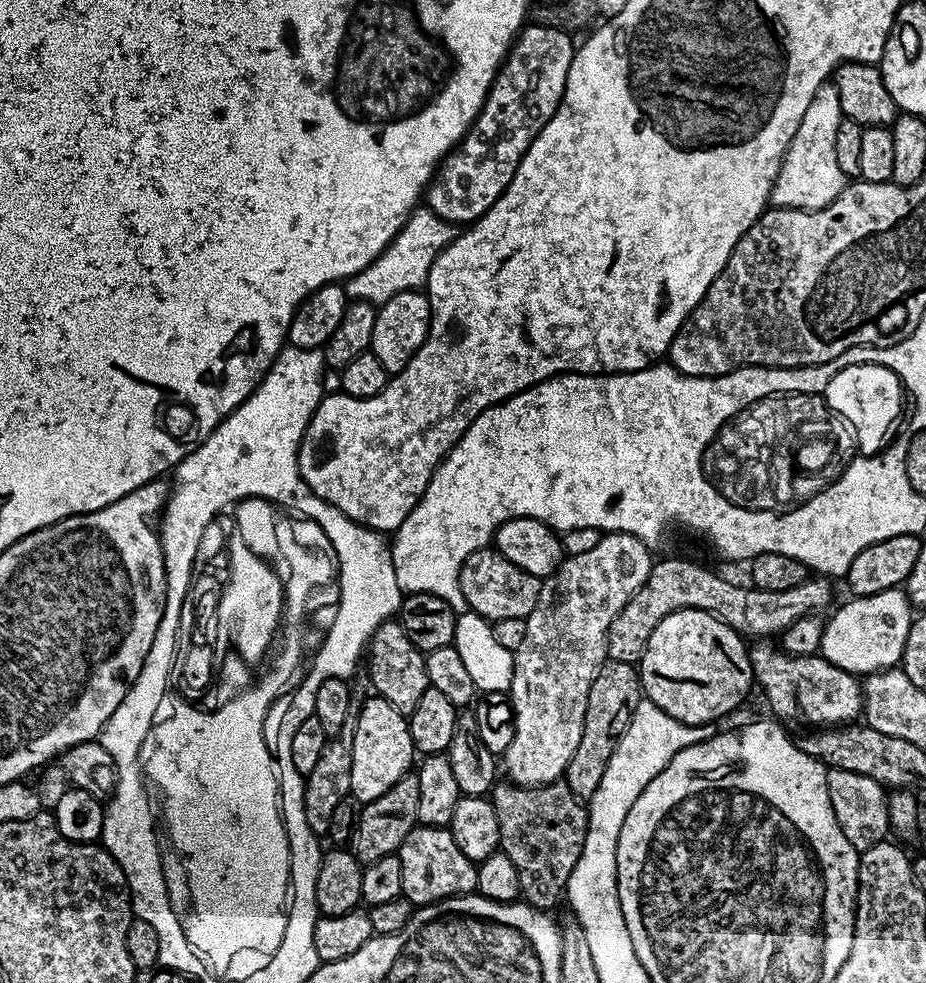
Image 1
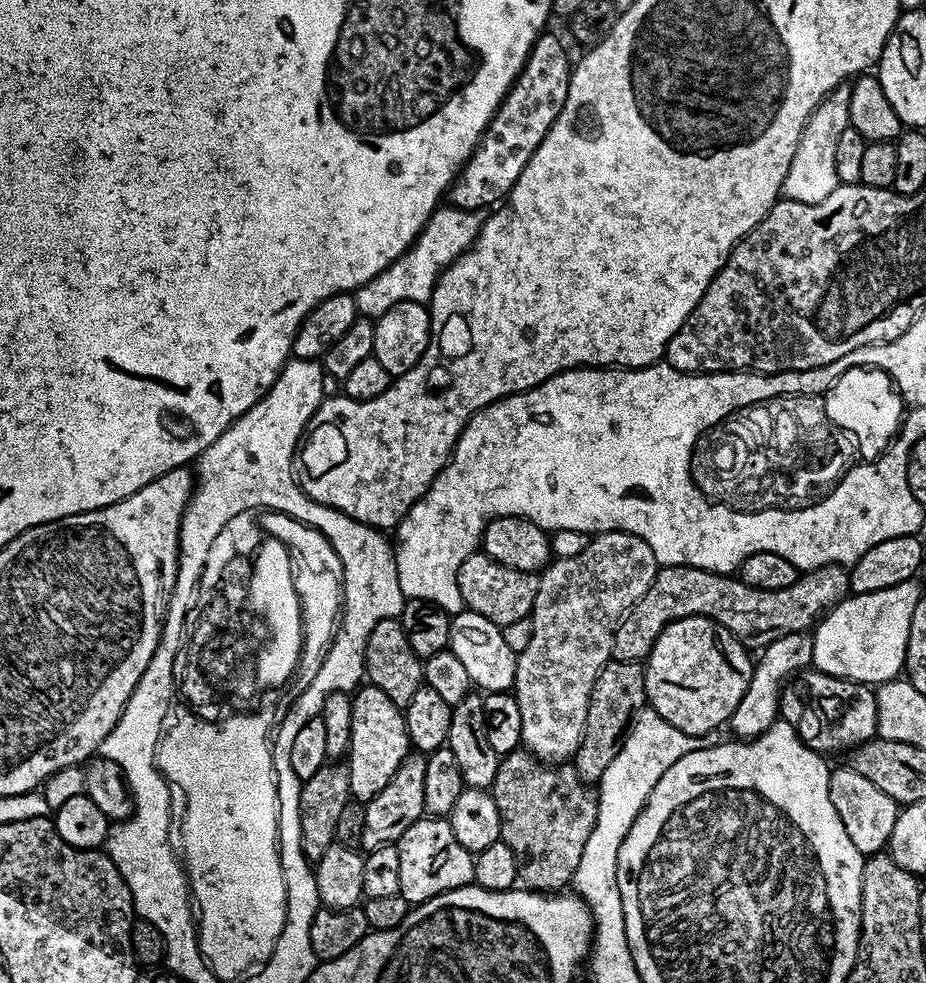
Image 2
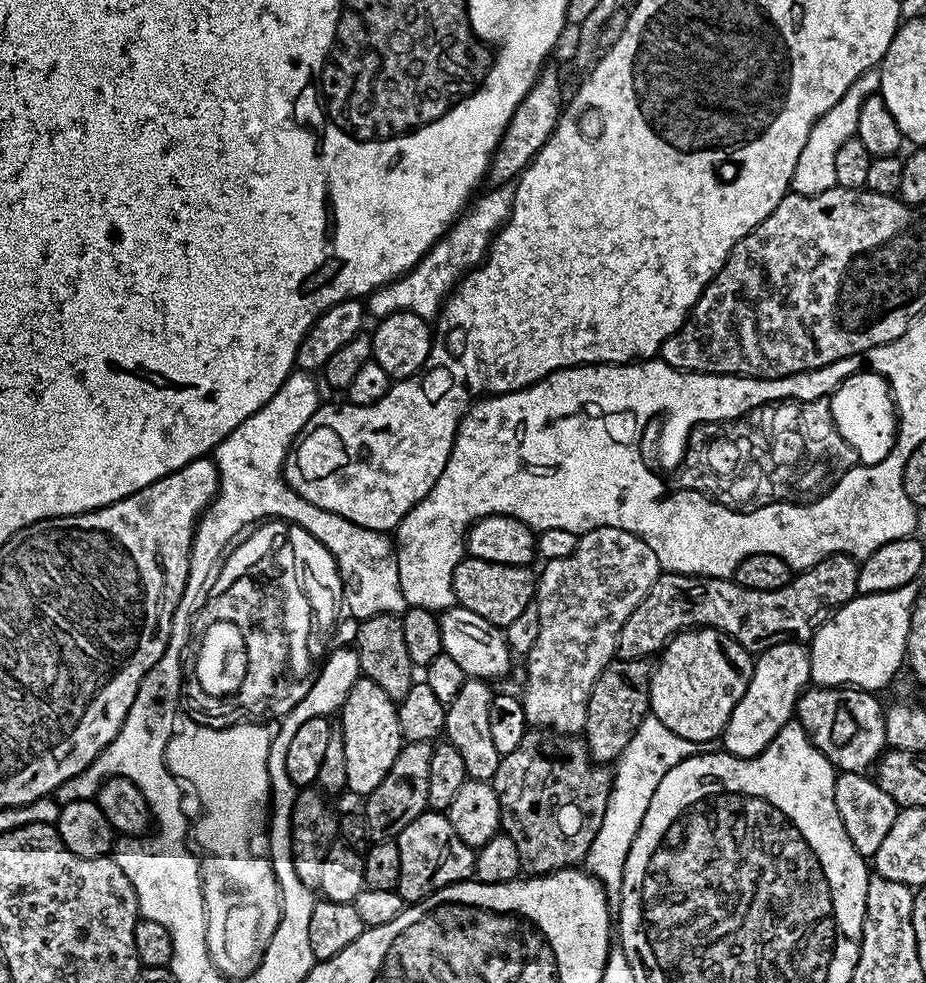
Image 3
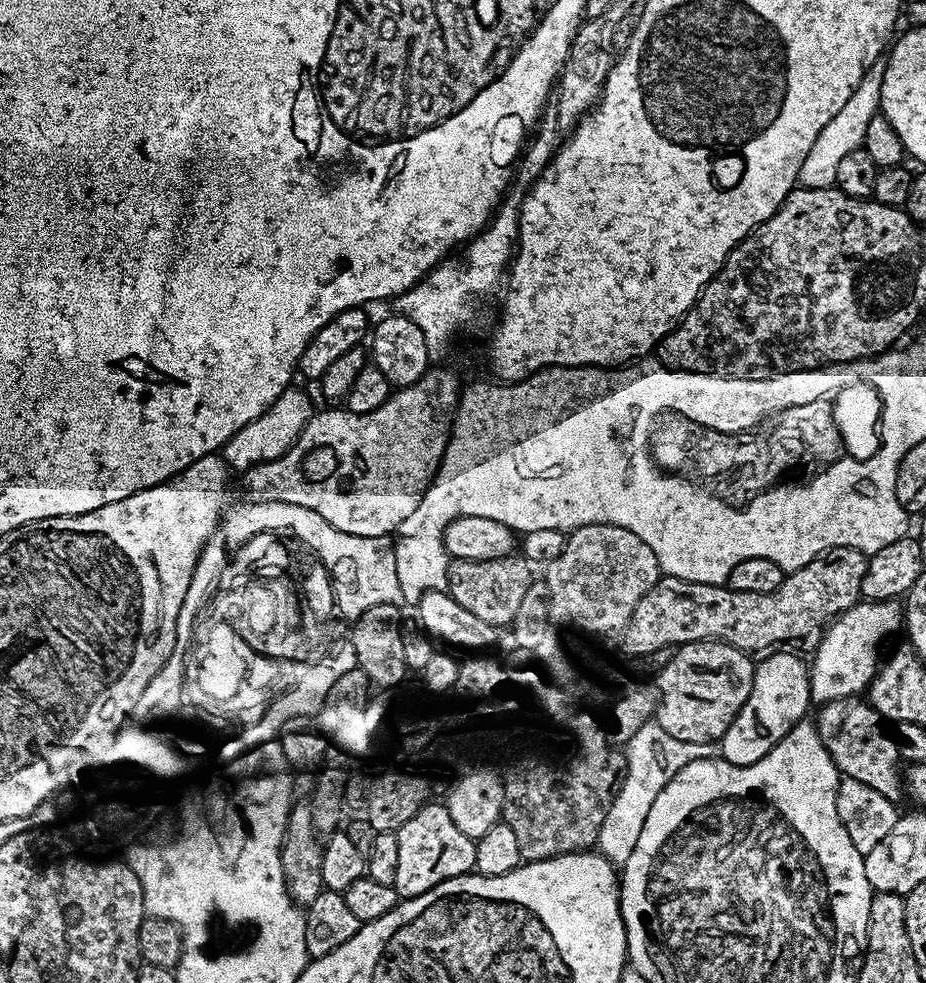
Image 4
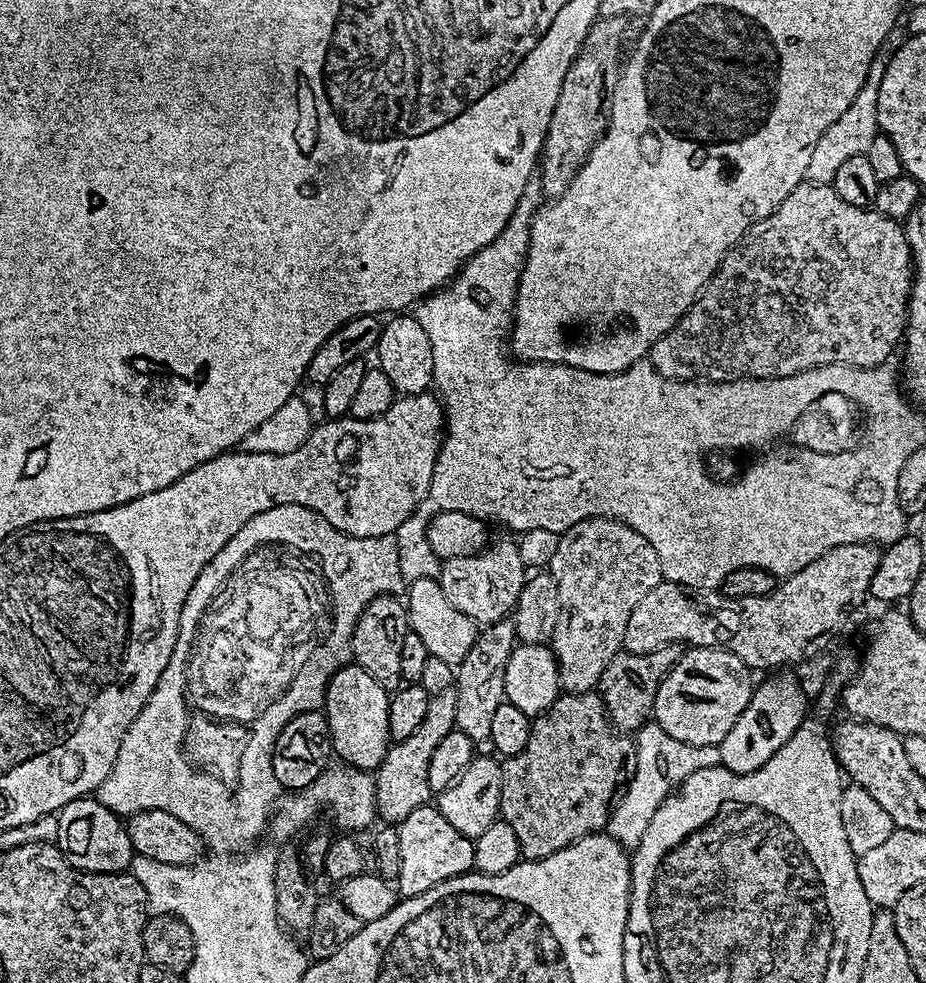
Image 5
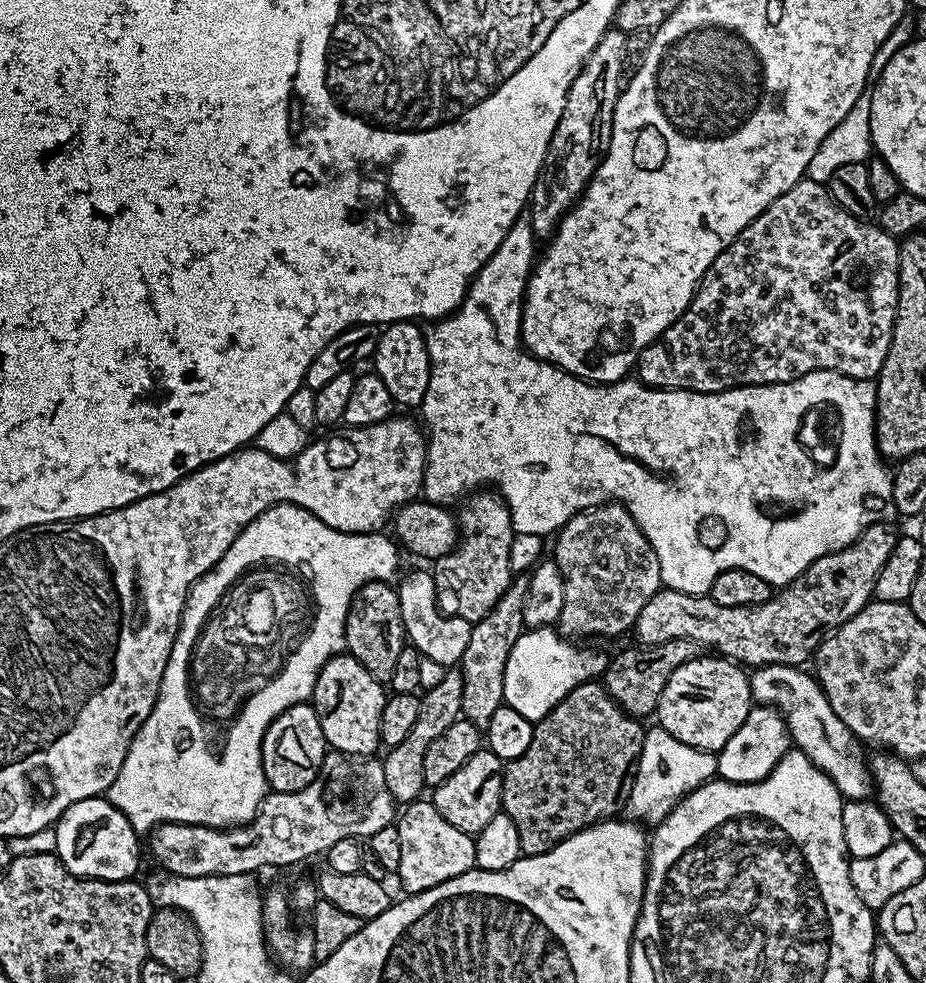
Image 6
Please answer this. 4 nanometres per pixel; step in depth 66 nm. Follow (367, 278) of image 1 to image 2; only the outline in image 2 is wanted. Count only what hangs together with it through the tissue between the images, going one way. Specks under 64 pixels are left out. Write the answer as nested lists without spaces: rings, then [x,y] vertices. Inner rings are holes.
[[[438,206],[430,214],[416,240],[401,254],[382,274],[370,278],[361,288],[357,288],[356,311],[361,316],[375,318],[386,314],[390,306],[398,302],[418,302],[427,305],[432,299],[432,291],[436,279],[454,261],[471,248],[478,238],[481,226],[484,225],[484,216],[479,211],[451,206]]]

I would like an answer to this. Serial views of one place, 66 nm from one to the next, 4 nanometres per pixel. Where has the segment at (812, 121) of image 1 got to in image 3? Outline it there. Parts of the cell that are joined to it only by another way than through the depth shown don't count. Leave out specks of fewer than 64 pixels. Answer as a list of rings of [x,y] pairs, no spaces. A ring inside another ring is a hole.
[[[879,67],[871,68],[868,72],[863,72],[861,76],[814,122],[810,130],[810,138],[806,138],[806,146],[802,146],[802,154],[798,157],[798,166],[794,166],[794,178],[792,179],[791,191],[798,194],[813,196],[822,194],[826,190],[836,187],[834,178],[834,157],[838,155],[838,150],[842,147],[842,142],[853,139],[858,126],[858,110],[865,96],[879,93],[880,90],[880,70]]]

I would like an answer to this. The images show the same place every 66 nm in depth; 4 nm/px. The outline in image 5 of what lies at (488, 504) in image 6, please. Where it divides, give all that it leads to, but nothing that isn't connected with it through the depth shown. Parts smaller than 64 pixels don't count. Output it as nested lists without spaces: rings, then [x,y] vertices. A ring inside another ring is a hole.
[[[515,539],[496,540],[493,544],[491,541],[478,554],[445,560],[441,563],[438,579],[446,602],[450,602],[454,610],[462,610],[462,614],[477,626],[511,617],[526,579],[519,543]]]

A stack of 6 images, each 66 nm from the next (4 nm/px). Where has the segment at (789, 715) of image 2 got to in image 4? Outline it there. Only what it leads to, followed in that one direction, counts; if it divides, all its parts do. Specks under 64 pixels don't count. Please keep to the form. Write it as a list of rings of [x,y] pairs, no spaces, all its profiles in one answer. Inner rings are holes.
[[[852,695],[844,698],[838,698],[834,701],[828,701],[819,705],[817,716],[814,716],[814,723],[826,750],[832,755],[832,761],[836,764],[836,770],[841,777],[849,776],[858,782],[866,782],[878,794],[882,794],[886,799],[896,802],[902,796],[902,757],[900,754],[900,745],[897,737],[888,733],[889,725],[884,717],[878,714],[878,710],[873,708],[867,699],[859,695]]]

